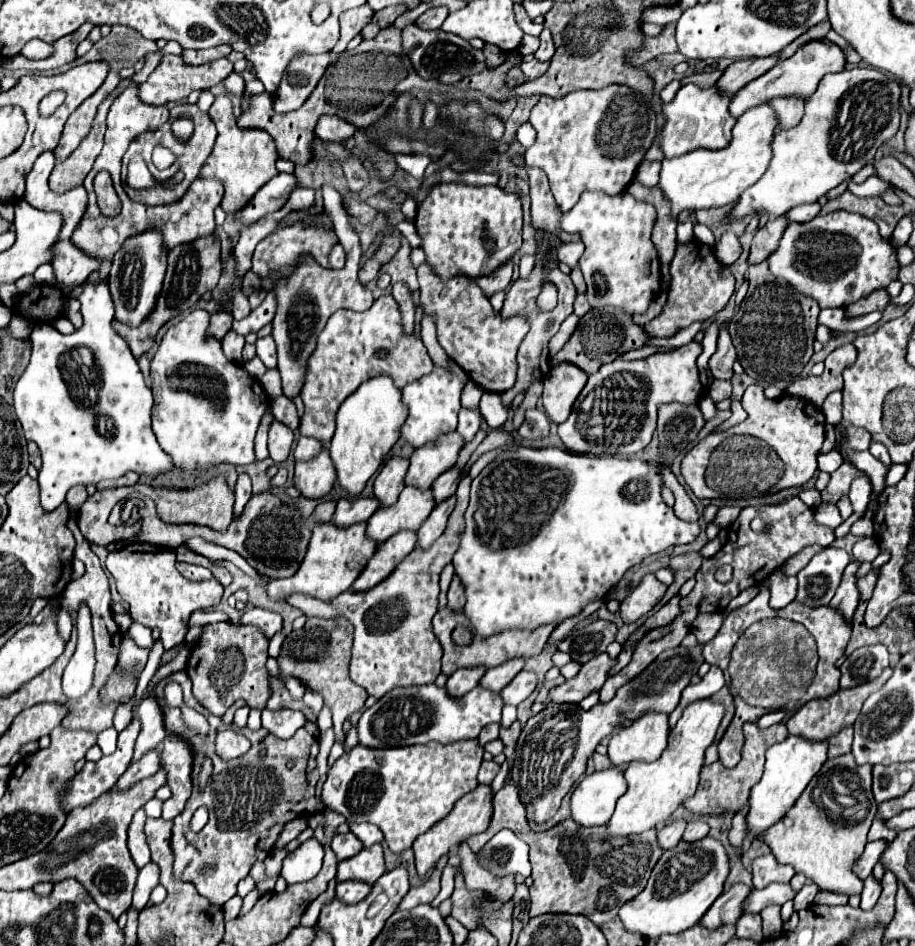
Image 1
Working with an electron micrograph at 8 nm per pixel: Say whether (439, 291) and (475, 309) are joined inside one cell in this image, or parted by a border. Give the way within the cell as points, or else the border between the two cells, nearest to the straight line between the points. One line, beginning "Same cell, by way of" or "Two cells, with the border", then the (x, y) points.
Same cell, by way of (447, 312)

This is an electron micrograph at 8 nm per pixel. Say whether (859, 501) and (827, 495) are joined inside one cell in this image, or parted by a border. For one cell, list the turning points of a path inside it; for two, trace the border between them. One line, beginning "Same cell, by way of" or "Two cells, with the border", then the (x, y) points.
Two cells, with the border (847, 497), (847, 495), (849, 494), (849, 487), (851, 487), (852, 482), (854, 482), (854, 480), (857, 480), (858, 478), (865, 476)

